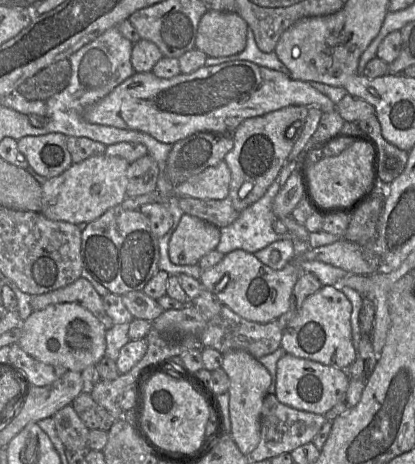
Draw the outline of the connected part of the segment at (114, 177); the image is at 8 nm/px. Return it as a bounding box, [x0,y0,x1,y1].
[41,154,129,224]

